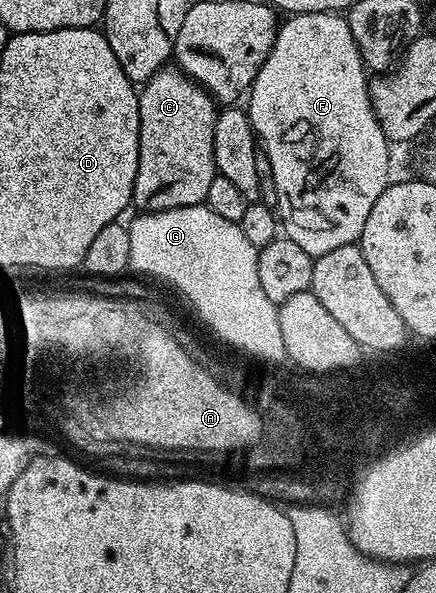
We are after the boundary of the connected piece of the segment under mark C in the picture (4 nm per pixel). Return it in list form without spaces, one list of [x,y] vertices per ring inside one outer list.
[[[175,66],[155,72],[138,95],[138,174],[134,178],[131,207],[142,213],[203,204],[210,182],[218,175],[214,162],[217,101]]]

